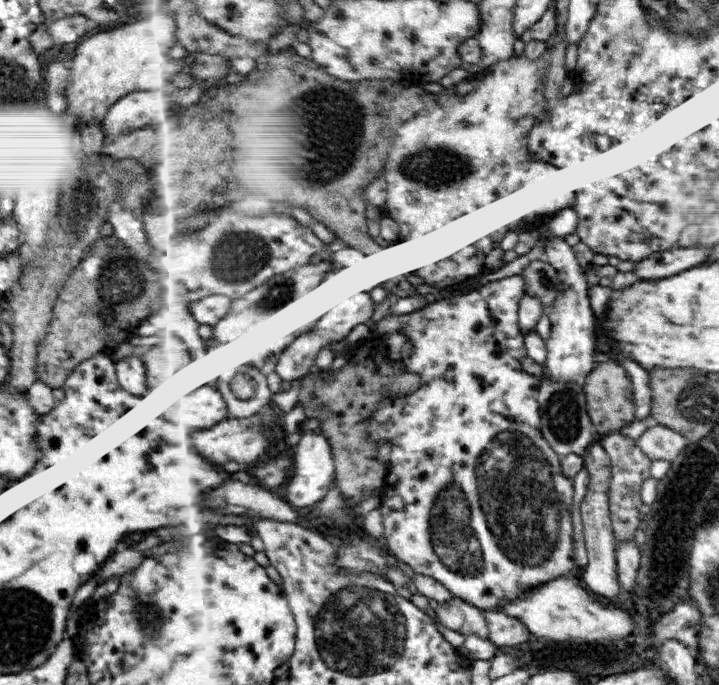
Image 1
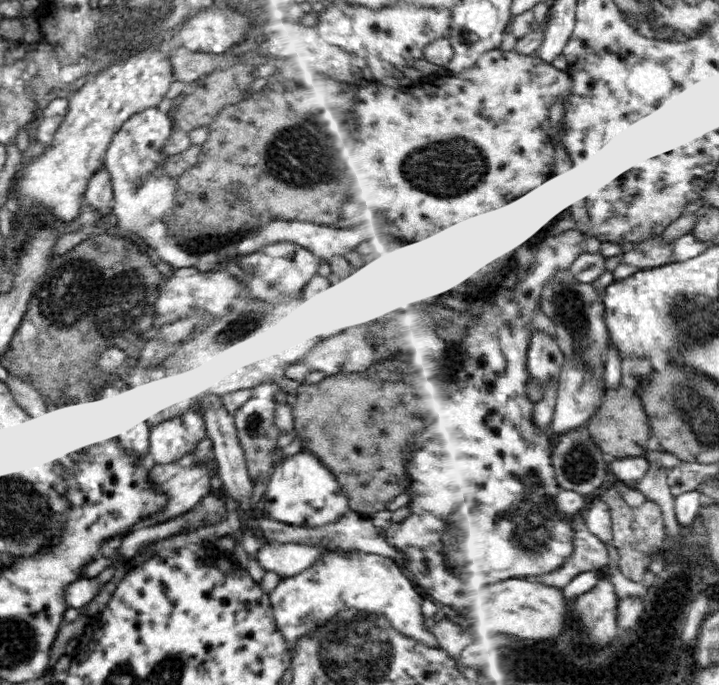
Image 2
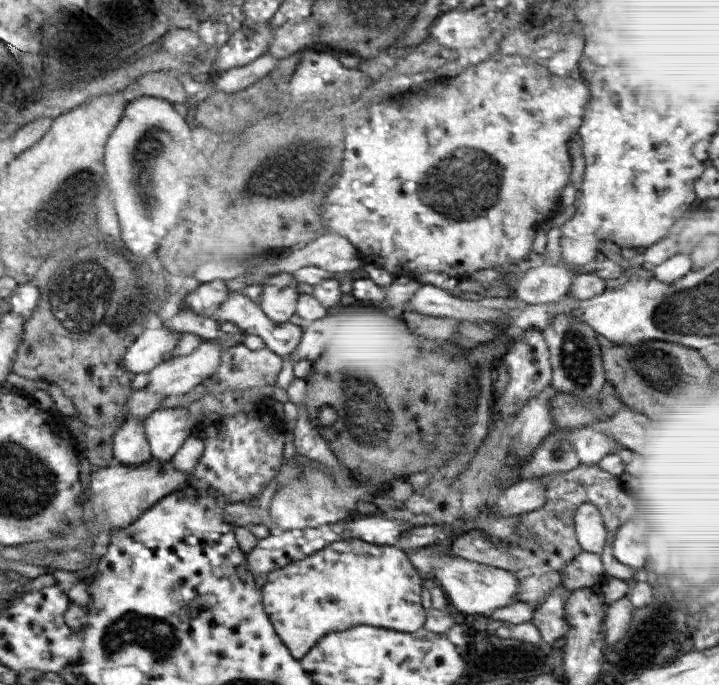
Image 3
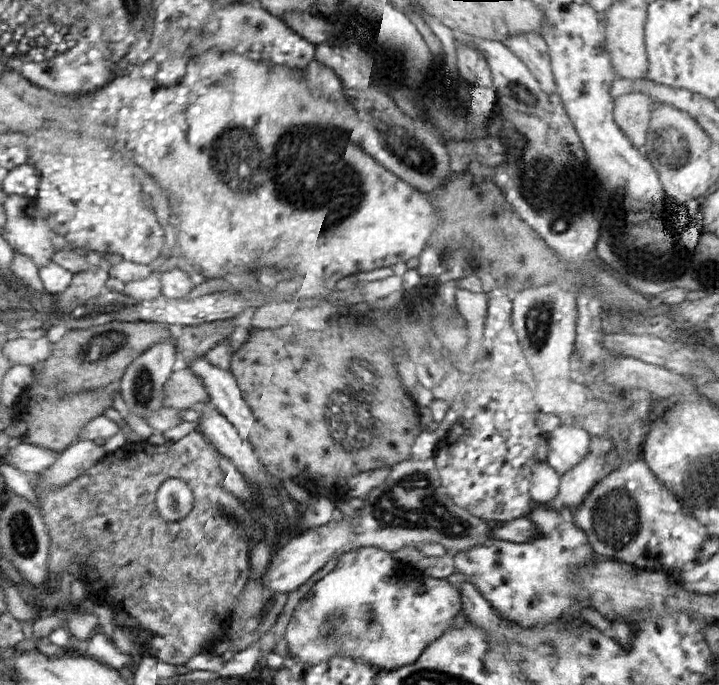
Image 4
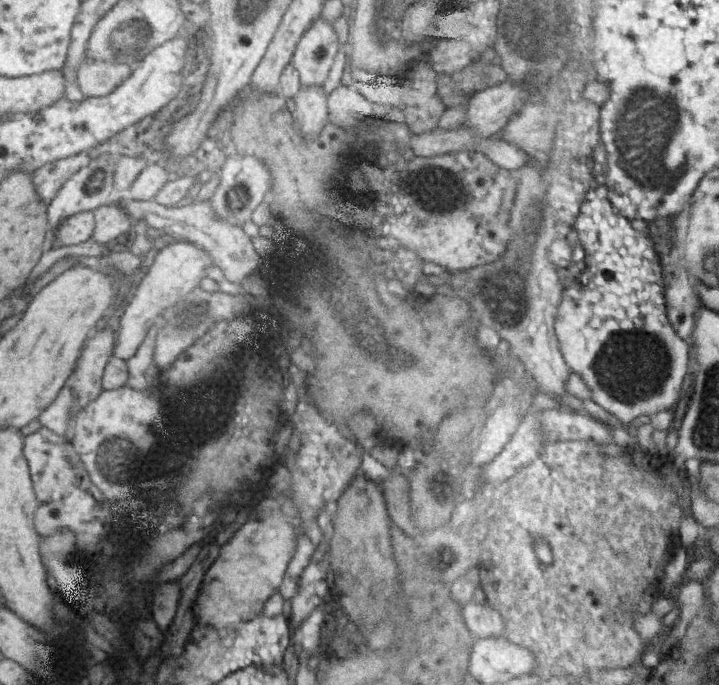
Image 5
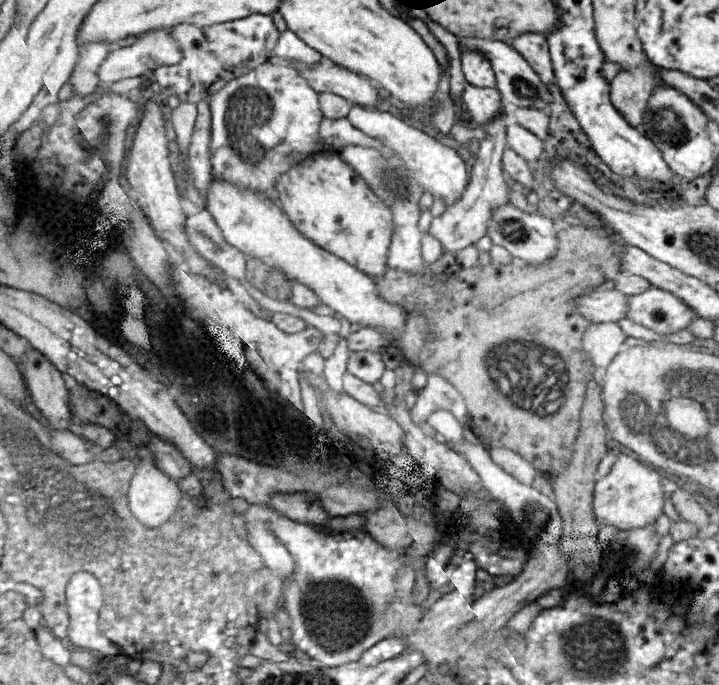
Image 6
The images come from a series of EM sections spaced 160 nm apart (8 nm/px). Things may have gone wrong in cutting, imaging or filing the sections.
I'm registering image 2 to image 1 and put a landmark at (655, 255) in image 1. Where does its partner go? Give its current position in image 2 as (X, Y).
(656, 238)

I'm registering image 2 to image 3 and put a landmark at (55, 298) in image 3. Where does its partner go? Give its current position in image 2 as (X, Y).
(40, 295)

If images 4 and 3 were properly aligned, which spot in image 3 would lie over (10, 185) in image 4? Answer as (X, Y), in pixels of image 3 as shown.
(711, 180)

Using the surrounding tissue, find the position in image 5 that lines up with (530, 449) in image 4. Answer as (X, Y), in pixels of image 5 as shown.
(448, 171)

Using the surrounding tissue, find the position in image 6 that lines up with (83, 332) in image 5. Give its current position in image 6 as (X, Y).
(379, 76)

